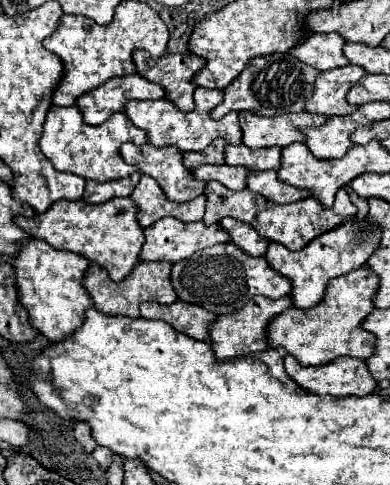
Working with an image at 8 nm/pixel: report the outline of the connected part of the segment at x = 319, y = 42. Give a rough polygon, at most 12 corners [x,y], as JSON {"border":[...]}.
{"border":[[307,34],[291,56],[323,72],[347,66],[339,34]]}

